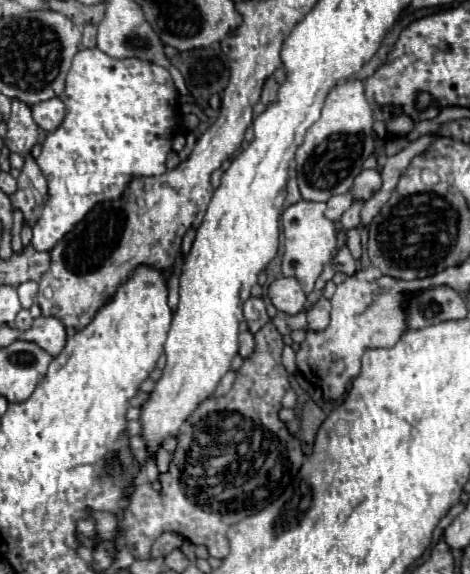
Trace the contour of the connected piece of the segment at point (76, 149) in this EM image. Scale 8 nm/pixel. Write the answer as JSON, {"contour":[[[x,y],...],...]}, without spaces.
{"contour":[[[84,48],[74,56],[60,100],[68,110],[66,118],[56,132],[47,134],[42,144],[42,154],[36,160],[48,180],[48,202],[34,226],[32,236],[32,246],[38,252],[52,250],[52,246],[96,204],[122,198],[130,180],[164,174],[166,156],[172,150],[172,134],[178,124],[178,90],[166,68],[154,62],[142,62],[142,58],[110,58],[98,48]]]}

